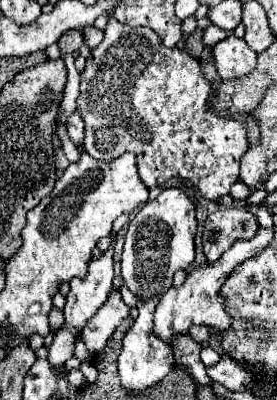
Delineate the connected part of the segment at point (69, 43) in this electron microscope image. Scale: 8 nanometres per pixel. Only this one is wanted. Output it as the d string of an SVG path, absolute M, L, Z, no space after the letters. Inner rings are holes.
M72 29L72 31L68 31L66 37L62 37L62 41L58 41L58 43L60 43L62 53L74 53L74 51L78 51L78 49L82 47L82 43L84 43L84 35L82 35L80 31Z

